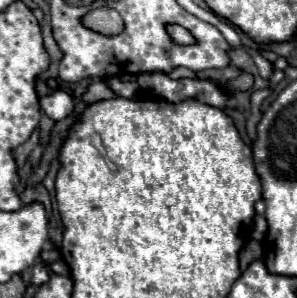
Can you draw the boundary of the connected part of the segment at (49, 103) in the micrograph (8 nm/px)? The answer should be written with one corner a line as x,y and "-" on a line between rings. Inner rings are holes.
56,90
50,98
40,98
40,106
52,120
64,120
74,111
71,97
63,90

